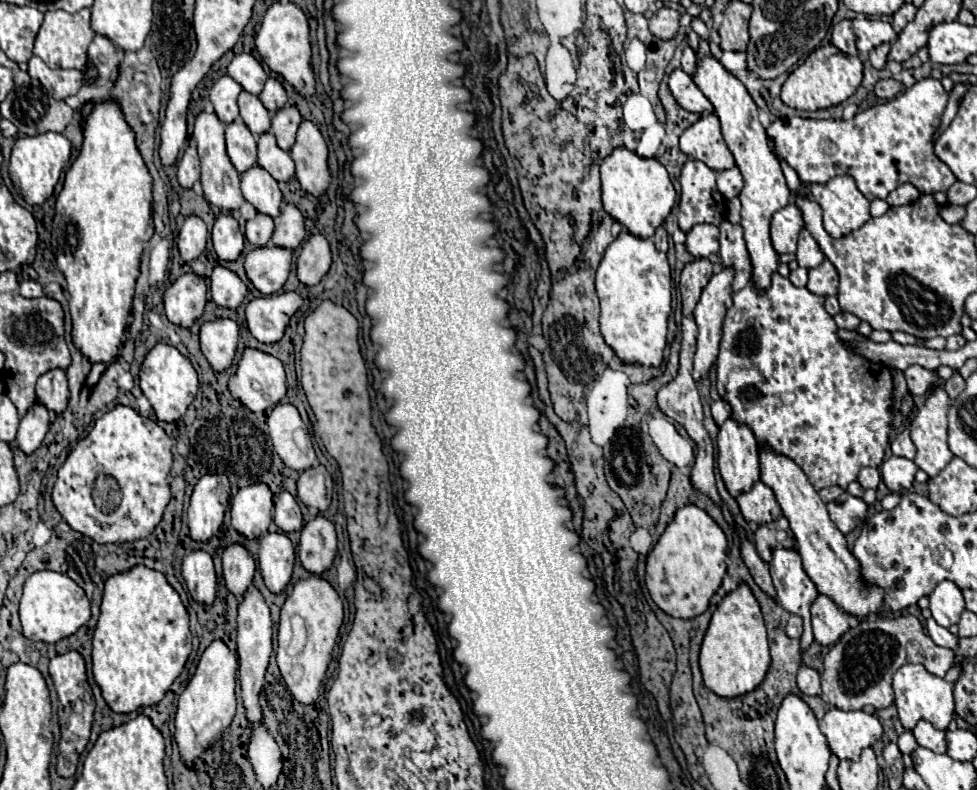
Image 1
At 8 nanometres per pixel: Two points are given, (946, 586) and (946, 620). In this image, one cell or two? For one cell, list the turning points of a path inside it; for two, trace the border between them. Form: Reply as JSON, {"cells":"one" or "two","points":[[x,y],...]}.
{"cells":"one","points":[[935,602],[940,616]]}

